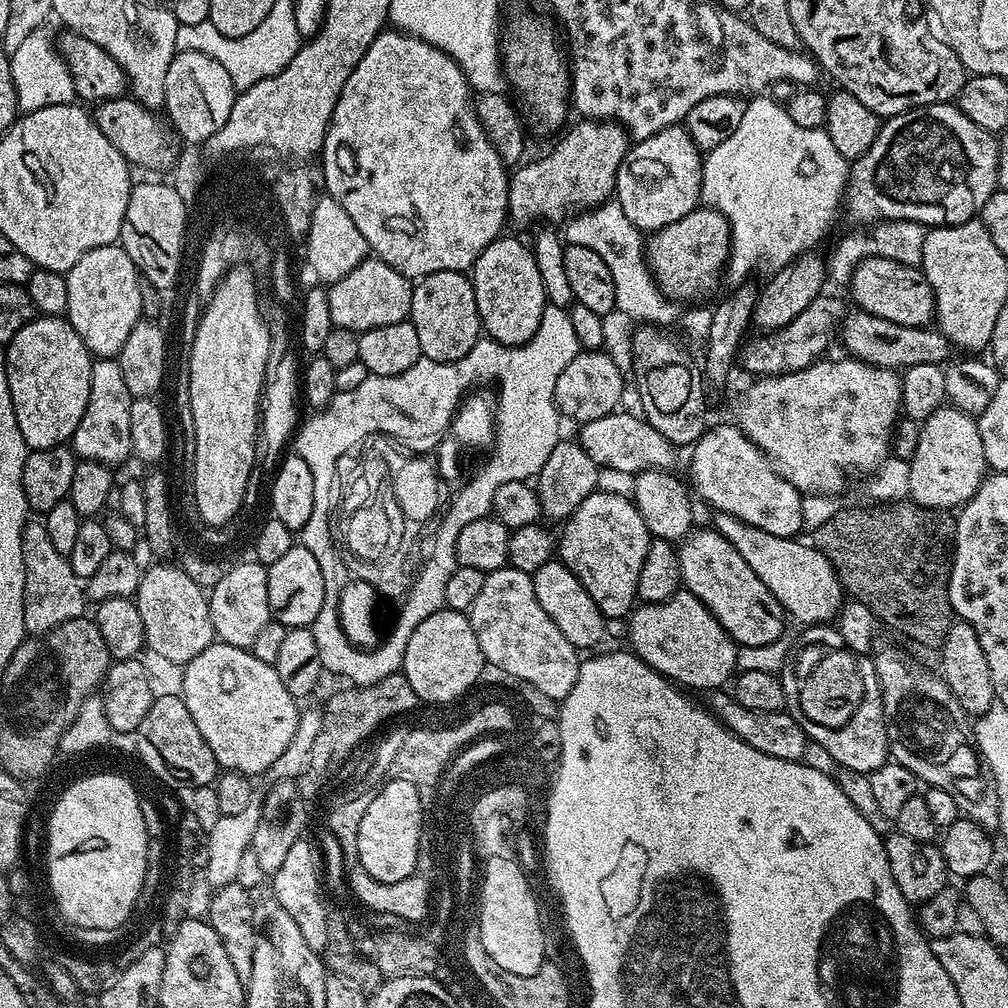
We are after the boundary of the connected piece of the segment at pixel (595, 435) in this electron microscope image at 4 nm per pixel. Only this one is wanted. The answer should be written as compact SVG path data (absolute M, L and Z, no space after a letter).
M617 410L610 415L581 425L578 442L597 467L635 475L645 470L670 470L676 460L676 448L639 415Z

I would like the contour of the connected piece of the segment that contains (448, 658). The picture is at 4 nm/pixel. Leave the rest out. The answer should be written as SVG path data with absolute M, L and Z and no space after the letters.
M445 606L430 614L430 618L410 634L402 671L410 686L414 686L417 701L429 700L432 704L445 706L449 697L464 696L480 680L483 656L471 619L465 613Z

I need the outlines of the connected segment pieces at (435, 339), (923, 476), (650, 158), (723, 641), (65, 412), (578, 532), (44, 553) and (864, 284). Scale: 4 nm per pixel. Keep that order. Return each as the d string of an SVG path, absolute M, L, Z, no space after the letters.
M442 270L429 276L421 276L415 281L410 302L410 314L415 333L418 334L420 355L425 360L432 360L435 364L458 362L458 358L466 358L473 346L482 339L478 304L474 298L471 279L463 272Z
M945 406L930 414L930 418L923 421L919 428L916 453L910 456L908 466L908 496L912 503L924 508L959 509L972 499L986 475L982 434L977 417Z
M673 126L660 130L646 140L629 147L626 158L616 175L614 200L626 217L641 233L651 234L659 228L686 218L701 203L702 170L704 161L687 127Z
M687 590L675 592L666 602L641 603L627 617L631 651L655 672L677 685L720 690L733 679L738 645L710 610Z
M37 315L36 319L31 320L3 349L2 358L6 362L6 378L10 386L10 398L14 402L14 414L18 422L18 430L22 430L22 438L28 444L29 449L44 449L67 445L72 439L74 430L78 430L78 422L82 422L82 414L86 414L86 402L90 402L90 370L92 369L93 355L88 351L88 347L78 338L78 334L68 325L67 319L56 316Z
M603 490L592 492L578 506L578 510L574 510L574 514L563 521L561 528L564 529L560 536L558 532L558 559L574 574L574 578L578 578L578 582L582 582L582 586L586 586L586 594L594 598L598 610L609 621L619 616L627 617L633 611L637 603L638 574L642 574L654 539L635 503L627 495L624 496Z
M29 519L24 526L24 561L26 590L24 591L24 630L29 637L43 638L62 622L85 615L86 588L71 569L67 556L58 554L46 526L39 519Z
M869 256L861 260L860 265L852 271L851 288L852 300L859 311L869 312L902 326L923 328L931 325L936 315L936 299L930 282L926 282L919 267L911 264Z

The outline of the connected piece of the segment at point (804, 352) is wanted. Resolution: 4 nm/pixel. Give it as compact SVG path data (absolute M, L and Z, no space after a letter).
M822 294L794 322L782 326L777 332L757 335L757 340L749 339L743 345L738 356L739 367L742 366L748 372L753 372L753 377L763 378L765 376L781 376L783 372L797 372L806 366L816 363L825 355L828 343L832 335L841 331L841 324L846 315L844 304L836 296Z

